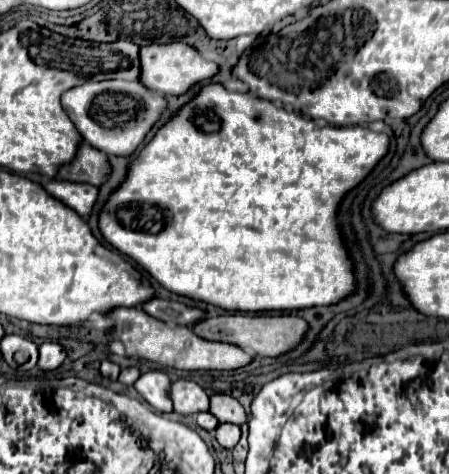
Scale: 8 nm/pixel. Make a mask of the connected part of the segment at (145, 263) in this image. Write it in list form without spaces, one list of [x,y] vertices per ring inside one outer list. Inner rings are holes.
[[[218,83],[204,85],[196,97],[192,97],[186,105],[178,109],[152,137],[148,145],[128,163],[126,179],[120,183],[116,191],[104,201],[102,211],[98,215],[98,227],[102,237],[120,253],[134,259],[142,269],[148,271],[164,289],[170,293],[204,301],[228,311],[290,311],[290,309],[306,309],[314,305],[332,305],[344,299],[354,289],[352,265],[348,261],[346,249],[342,247],[342,237],[336,225],[336,207],[342,195],[358,185],[372,167],[386,155],[388,135],[374,133],[366,127],[318,127],[312,119],[300,117],[286,109],[276,107],[274,103],[258,97],[250,97],[248,93],[226,91]]]

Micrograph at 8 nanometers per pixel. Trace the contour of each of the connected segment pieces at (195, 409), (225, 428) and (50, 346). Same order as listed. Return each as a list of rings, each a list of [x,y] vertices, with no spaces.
[[[192,379],[174,381],[170,389],[170,399],[174,403],[174,411],[180,415],[194,415],[200,411],[208,411],[208,395]]]
[[[222,423],[216,427],[216,439],[224,449],[232,449],[240,439],[240,427],[232,423]]]
[[[44,341],[40,345],[40,357],[38,357],[38,367],[42,371],[54,371],[56,367],[60,367],[60,363],[64,361],[66,351],[60,343],[52,343],[52,341]]]

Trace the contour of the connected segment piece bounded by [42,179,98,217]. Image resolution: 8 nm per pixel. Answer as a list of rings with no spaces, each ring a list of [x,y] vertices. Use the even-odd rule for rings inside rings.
[[[50,179],[50,181],[42,183],[42,187],[54,199],[62,201],[64,205],[74,209],[82,217],[86,217],[92,211],[92,205],[94,205],[96,195],[98,195],[98,189],[94,185],[70,183],[70,181],[62,181],[62,179]]]

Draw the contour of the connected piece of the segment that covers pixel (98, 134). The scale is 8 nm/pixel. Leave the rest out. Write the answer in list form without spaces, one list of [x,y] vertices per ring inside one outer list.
[[[86,81],[62,93],[62,107],[78,133],[94,149],[108,155],[132,155],[166,107],[164,95],[152,95],[140,81]]]

